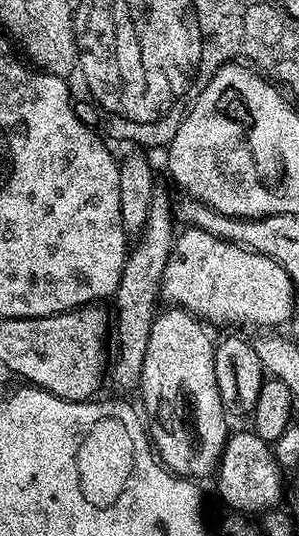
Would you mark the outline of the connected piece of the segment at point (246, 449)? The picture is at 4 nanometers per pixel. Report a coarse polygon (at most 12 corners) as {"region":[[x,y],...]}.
{"region":[[249,429],[218,460],[218,494],[234,512],[275,509],[283,467]]}

